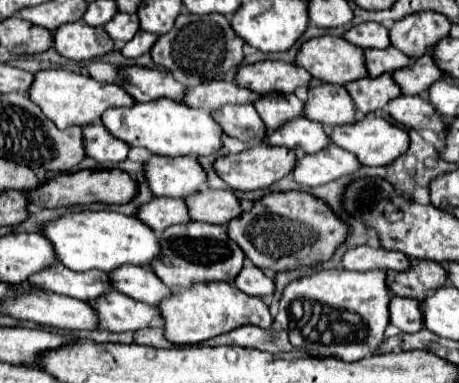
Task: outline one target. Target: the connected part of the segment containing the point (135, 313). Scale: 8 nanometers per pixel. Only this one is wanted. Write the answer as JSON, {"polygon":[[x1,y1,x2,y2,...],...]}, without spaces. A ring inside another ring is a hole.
{"polygon":[[115,290,109,296,99,296,99,300,87,300,99,316,99,330,109,332,135,332,147,328,151,320,159,322,161,316,155,306,135,302,133,298,119,294]]}

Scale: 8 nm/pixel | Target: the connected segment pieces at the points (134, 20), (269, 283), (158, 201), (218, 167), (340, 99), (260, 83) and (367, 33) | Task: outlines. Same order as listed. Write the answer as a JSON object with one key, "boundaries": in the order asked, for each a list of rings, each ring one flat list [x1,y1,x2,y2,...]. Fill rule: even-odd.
{"boundaries":[[[117,12,107,24,105,24,107,34,111,36,111,40,115,42,127,42,131,40,131,36,135,36,135,32,139,30,139,18,137,14,121,14]],[[245,262,243,270,235,278,235,286,249,296,265,296,265,294,273,294,275,290,273,278,269,278,263,270,253,266,251,262]],[[151,198,147,204,141,204,137,210,137,220,153,228,155,234,163,232,163,228,169,228,173,224,185,224,189,222,187,206,183,200,171,200,171,198]],[[265,144,243,150,239,154,225,154,213,162,217,176,225,184,229,184,233,190,241,190,241,192,269,188,273,182,277,182,285,174,289,174,293,166,295,166,295,152,291,152,289,148,283,148,283,146,265,146]],[[319,84,309,88,309,98,303,108,303,116,323,124,325,128,355,122,355,106,343,86]],[[255,62,245,64,237,70,235,82,243,88,251,88,259,94,291,94,299,86,307,86,311,74,303,68,287,62]],[[375,22,353,26,347,32,343,32,343,38,347,38,351,44,355,44,363,50,365,48,387,48,391,44,387,28,383,28,381,24,375,24]]]}

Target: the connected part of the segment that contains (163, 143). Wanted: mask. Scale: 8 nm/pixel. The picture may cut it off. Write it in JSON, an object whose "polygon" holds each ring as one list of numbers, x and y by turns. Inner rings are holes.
{"polygon":[[153,100,147,104,135,102,131,108,111,108,103,112,101,122,115,138,123,140,125,144,143,146,151,154,159,154,159,156,209,156,219,152,221,136,223,136,219,124,215,124,215,120,211,120,211,116,203,108,189,108,177,100]]}

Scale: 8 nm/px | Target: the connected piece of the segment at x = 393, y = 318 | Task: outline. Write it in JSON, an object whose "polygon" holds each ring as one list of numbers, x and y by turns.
{"polygon":[[393,296,389,304,389,324,397,326,401,332,419,332,423,328,423,316,419,312,419,302,415,298]]}

